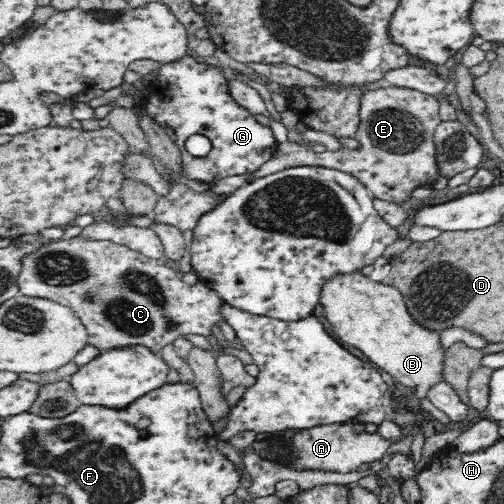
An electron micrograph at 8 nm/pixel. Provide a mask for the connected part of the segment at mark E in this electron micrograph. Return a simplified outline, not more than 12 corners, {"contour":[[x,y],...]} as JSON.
{"contour":[[361,91],[358,148],[280,143],[253,177],[292,166],[346,171],[375,201],[412,200],[443,176],[439,100]]}

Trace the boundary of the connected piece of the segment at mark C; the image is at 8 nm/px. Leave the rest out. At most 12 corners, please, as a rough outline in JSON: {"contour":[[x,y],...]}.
{"contour":[[52,241],[24,296],[74,310],[89,344],[161,356],[228,322],[208,284],[112,242]]}

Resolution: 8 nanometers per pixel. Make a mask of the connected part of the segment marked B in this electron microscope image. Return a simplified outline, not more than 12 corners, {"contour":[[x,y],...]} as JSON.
{"contour":[[362,273],[321,298],[342,344],[409,394],[444,381],[441,334]]}

